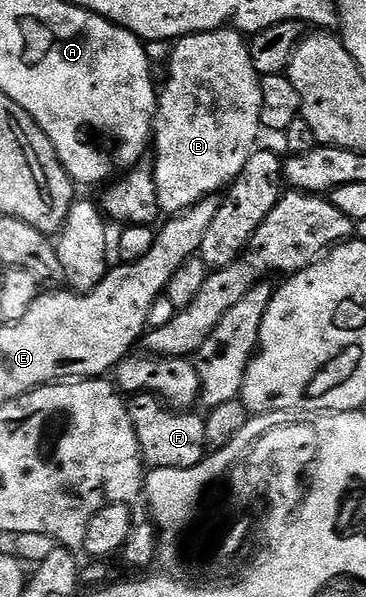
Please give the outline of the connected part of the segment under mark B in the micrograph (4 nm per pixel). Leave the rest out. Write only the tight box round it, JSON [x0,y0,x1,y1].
[151,27,262,215]

